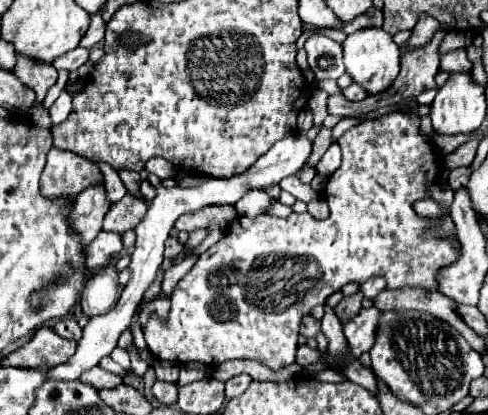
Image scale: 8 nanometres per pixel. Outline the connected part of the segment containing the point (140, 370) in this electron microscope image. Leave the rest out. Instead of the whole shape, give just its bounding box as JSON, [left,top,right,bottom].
[128,348,148,378]

